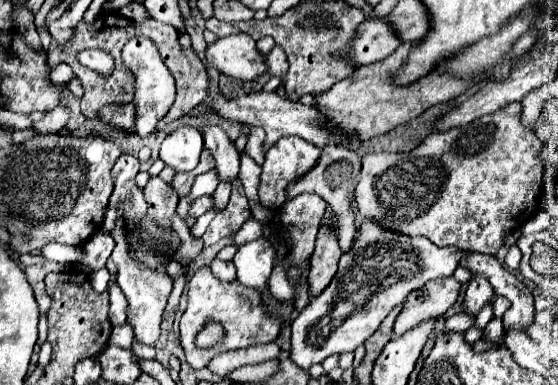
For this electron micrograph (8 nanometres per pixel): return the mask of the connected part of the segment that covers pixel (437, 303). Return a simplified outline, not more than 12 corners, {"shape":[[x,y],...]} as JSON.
{"shape":[[452,276],[412,290],[396,316],[394,336],[426,318],[442,316],[456,302]]}

